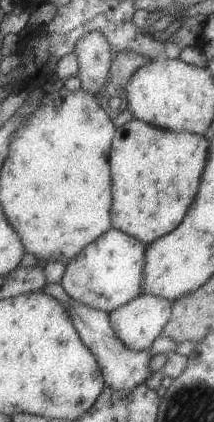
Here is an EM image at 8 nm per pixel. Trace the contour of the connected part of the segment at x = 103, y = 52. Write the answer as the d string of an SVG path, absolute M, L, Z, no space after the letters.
M100 31L85 33L74 44L73 52L77 59L77 77L81 81L81 88L97 98L106 85L112 63L113 53L106 38Z

